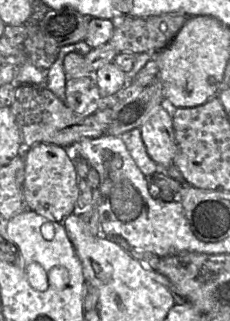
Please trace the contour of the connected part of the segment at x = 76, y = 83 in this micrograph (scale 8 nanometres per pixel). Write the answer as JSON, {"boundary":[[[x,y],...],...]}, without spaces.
{"boundary":[[[93,76],[67,79],[65,94],[64,104],[82,117],[93,115],[98,110],[100,99],[103,97]]]}

